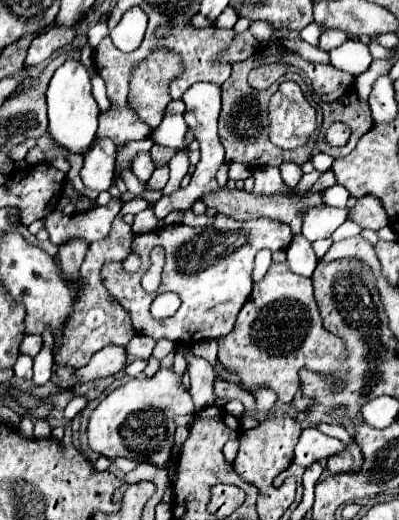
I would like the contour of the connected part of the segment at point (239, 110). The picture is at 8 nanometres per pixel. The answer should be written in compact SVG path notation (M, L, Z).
M249 56L243 62L237 62L233 66L231 76L227 82L221 86L221 98L223 98L223 108L219 114L219 138L225 148L225 162L241 162L247 168L259 168L265 164L283 164L283 162L295 162L303 164L311 160L311 152L317 146L318 135L321 131L323 114L320 108L317 108L317 129L316 134L309 141L309 144L295 148L295 150L281 150L269 140L269 94L263 94L261 90L255 90L247 84L247 74L259 64L257 58Z

